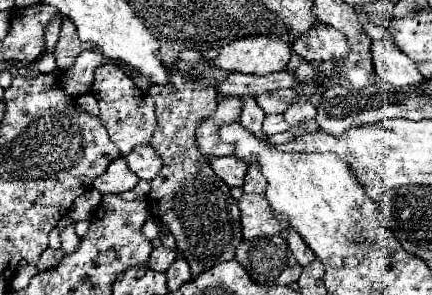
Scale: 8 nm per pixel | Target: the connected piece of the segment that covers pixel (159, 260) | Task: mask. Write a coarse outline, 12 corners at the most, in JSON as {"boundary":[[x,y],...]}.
{"boundary":[[161,246],[151,252],[147,266],[165,272],[175,260],[175,252]]}

